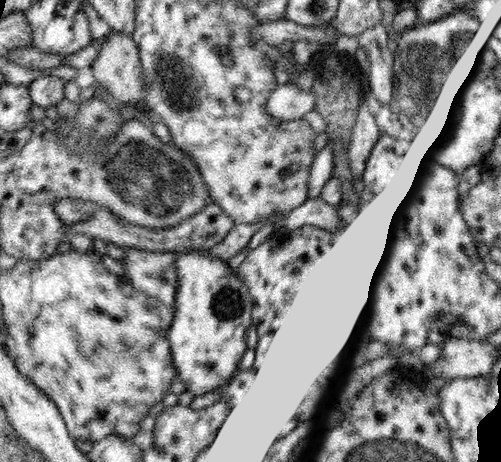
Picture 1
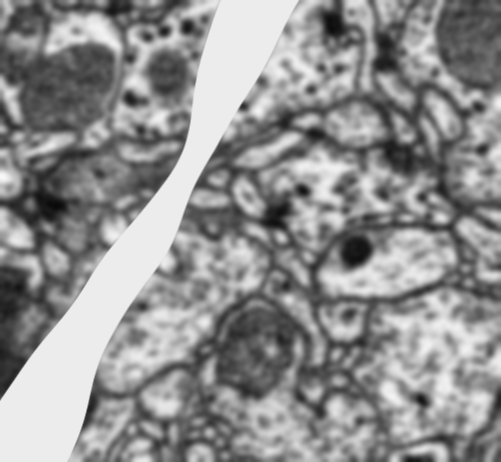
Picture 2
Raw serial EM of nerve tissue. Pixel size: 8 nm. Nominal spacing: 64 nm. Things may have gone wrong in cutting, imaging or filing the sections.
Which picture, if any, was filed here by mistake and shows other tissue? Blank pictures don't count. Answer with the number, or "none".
none

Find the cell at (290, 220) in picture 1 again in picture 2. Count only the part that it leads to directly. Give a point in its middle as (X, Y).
(249, 203)

